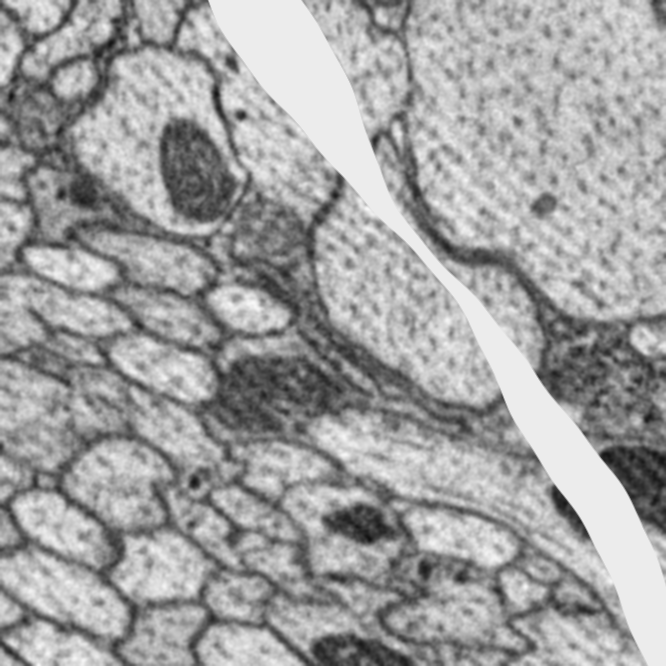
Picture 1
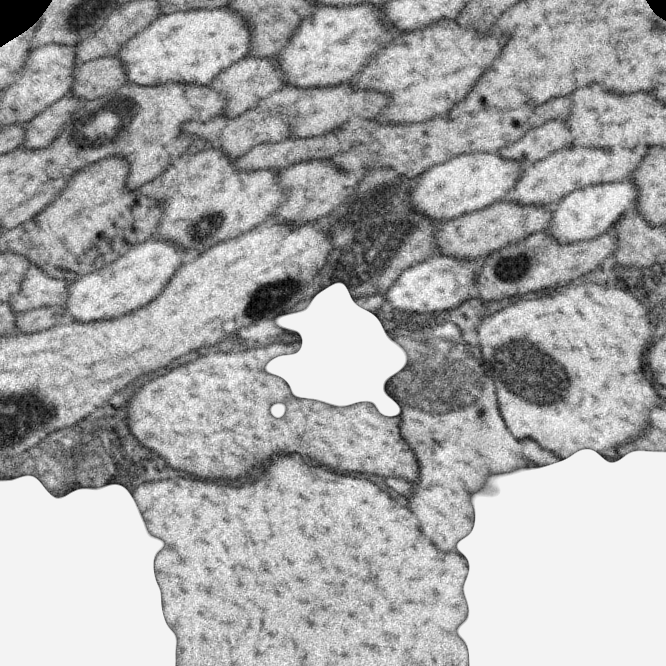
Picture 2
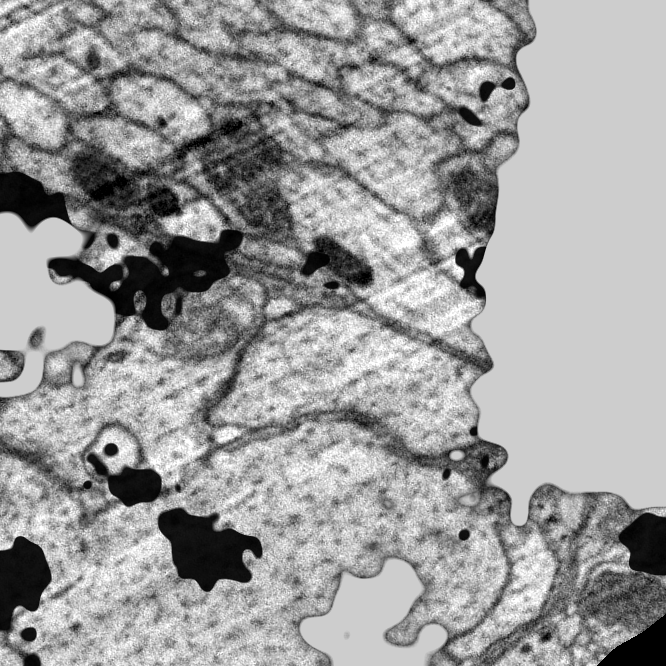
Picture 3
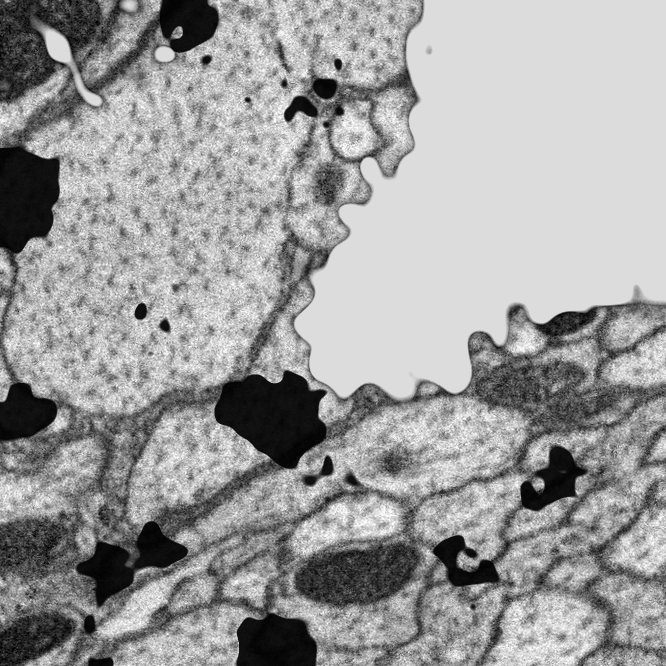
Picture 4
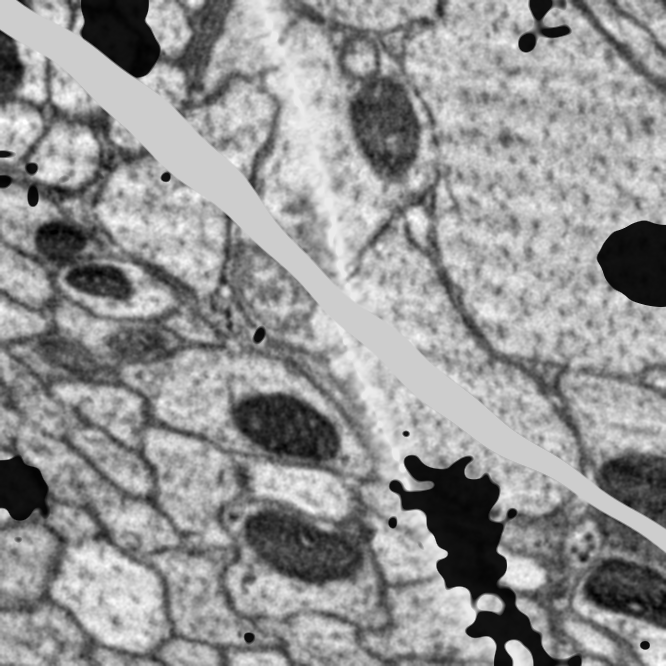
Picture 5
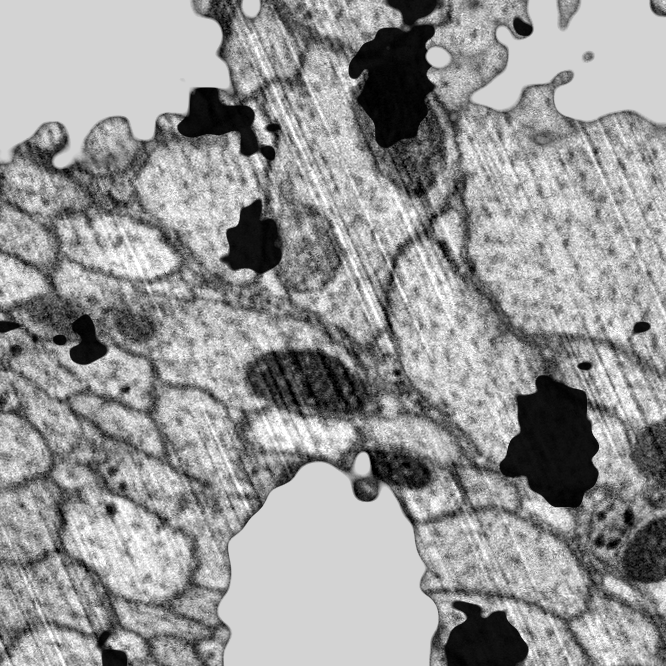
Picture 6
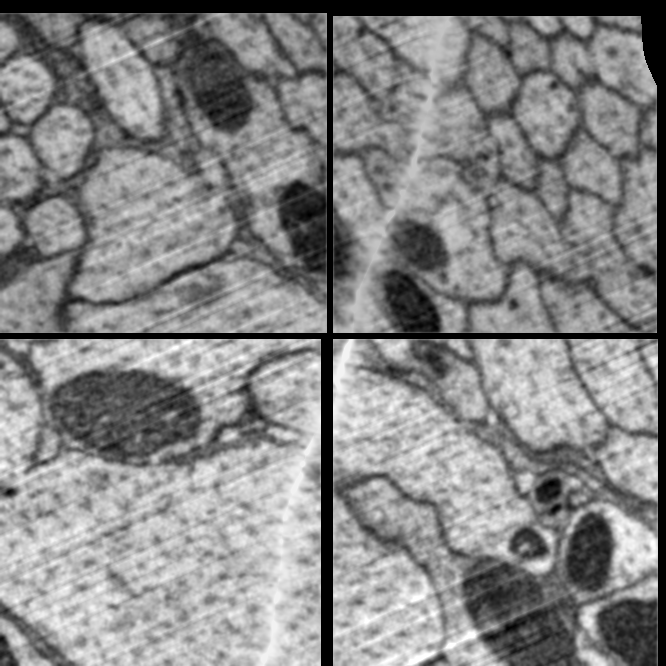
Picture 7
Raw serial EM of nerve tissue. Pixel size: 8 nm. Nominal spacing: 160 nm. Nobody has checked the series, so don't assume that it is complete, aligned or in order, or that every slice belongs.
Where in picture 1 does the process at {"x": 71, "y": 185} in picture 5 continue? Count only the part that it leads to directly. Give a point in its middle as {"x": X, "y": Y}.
{"x": 98, "y": 14}

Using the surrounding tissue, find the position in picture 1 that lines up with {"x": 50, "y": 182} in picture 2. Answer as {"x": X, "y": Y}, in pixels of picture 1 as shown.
{"x": 415, "y": 650}

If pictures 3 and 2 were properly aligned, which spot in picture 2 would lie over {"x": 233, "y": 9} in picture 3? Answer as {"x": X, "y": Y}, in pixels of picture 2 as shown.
{"x": 438, "y": 58}

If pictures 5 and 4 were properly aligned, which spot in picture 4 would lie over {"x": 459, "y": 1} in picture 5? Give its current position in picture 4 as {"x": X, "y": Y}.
{"x": 252, "y": 62}

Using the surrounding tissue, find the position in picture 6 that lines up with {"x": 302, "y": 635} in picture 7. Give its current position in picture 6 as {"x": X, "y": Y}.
{"x": 655, "y": 258}

